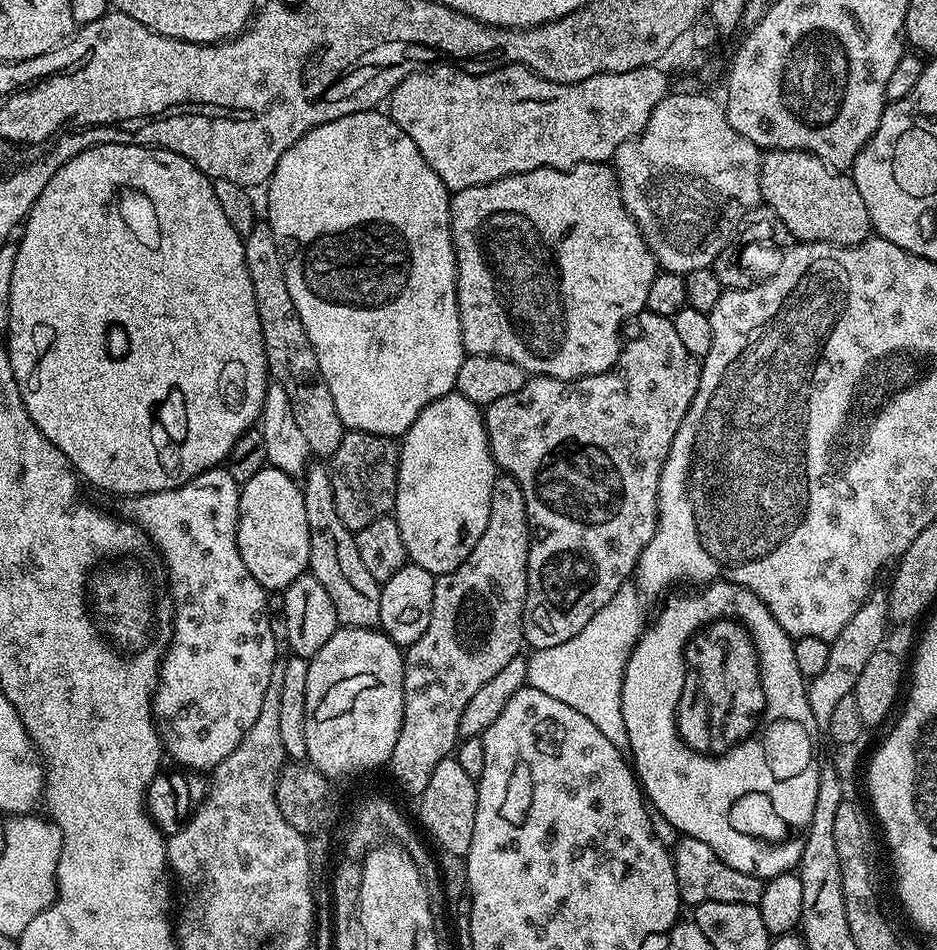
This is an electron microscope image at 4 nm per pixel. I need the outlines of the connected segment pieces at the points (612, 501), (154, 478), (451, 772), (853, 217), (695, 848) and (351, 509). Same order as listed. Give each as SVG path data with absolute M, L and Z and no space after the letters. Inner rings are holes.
M651 314L645 315L644 333L641 336L636 336L632 341L625 343L620 349L620 357L616 360L616 365L612 367L610 372L599 372L593 376L584 376L580 380L559 380L553 376L538 376L533 375L531 378L525 379L522 390L518 390L518 394L506 394L506 398L498 398L498 402L487 405L483 409L482 415L484 417L484 429L488 432L488 445L492 451L492 459L496 462L497 469L503 470L507 475L513 476L518 482L518 486L522 486L522 494L526 498L526 510L528 511L528 527L532 533L532 545L528 551L528 593L526 594L526 602L524 603L524 644L529 649L537 650L540 648L559 646L562 642L567 642L570 638L574 638L576 634L584 626L590 618L594 617L596 611L601 610L606 602L610 601L620 586L626 583L626 578L631 577L636 570L636 564L640 561L642 550L650 542L650 538L654 538L656 533L656 523L660 517L660 508L657 506L658 490L660 489L660 475L664 469L666 458L670 454L670 448L674 442L674 436L678 434L678 428L682 426L682 418L686 414L686 410L690 406L690 402L694 398L694 394L698 390L700 382L700 365L701 361L690 354L690 350L686 350L686 346L682 346L682 342L678 339L678 334L674 330L671 319L666 316L654 316Z
M97 144L95 148L85 148L67 160L56 171L54 178L46 182L46 190L38 194L34 206L28 211L19 236L10 279L6 343L12 377L34 426L38 426L44 437L62 450L69 464L85 481L88 479L104 492L165 492L190 484L196 476L223 465L234 442L238 442L240 435L261 419L270 373L264 353L262 322L254 302L254 286L246 270L245 237L238 235L230 226L225 211L215 198L213 181L189 160L168 148L142 144ZM168 420L176 427L176 432L168 432Z
M454 758L443 760L438 762L438 766L434 766L434 774L430 774L430 782L418 798L418 804L420 804L420 820L424 823L425 830L436 839L437 849L440 852L467 857L470 850L470 838L474 838L476 786L477 781L472 780L470 774L466 774L466 770L462 770L462 766L458 766L458 762Z
M773 148L763 153L760 162L760 199L784 225L785 233L800 242L836 244L853 248L869 239L873 231L866 202L858 194L851 175L831 168L809 152Z
M681 835L675 847L671 849L670 855L680 899L685 905L695 906L702 902L738 902L759 905L764 880L759 876L734 870L734 866L726 866L726 862L718 858L716 851L706 846L706 842L698 842L698 838L693 836Z
M345 431L338 450L330 458L334 506L338 509L338 518L342 518L342 526L355 534L395 509L399 465L400 444L393 437Z

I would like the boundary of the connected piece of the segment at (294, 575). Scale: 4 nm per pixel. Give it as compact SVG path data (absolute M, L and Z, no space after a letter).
M264 467L240 489L240 509L236 524L236 541L246 562L265 590L289 588L309 571L310 530L306 526L306 506L301 485L280 469Z

